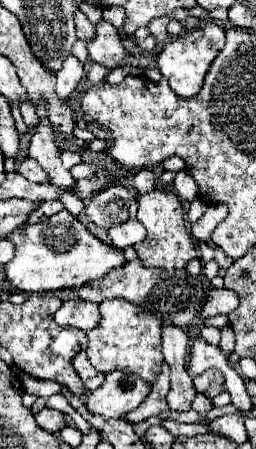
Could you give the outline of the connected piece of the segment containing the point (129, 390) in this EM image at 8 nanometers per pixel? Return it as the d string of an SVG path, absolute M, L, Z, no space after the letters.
M110 371L104 385L88 393L86 407L106 419L126 417L146 399L150 389L150 383L130 371Z

